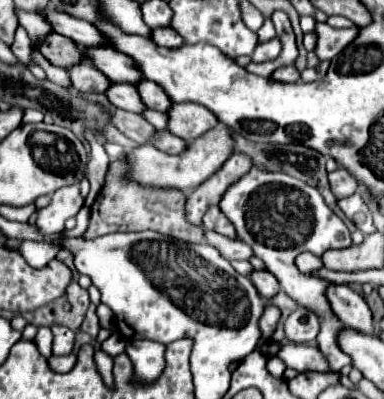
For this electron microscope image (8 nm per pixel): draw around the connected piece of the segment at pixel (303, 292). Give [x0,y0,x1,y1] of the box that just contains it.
[220,165,352,371]

